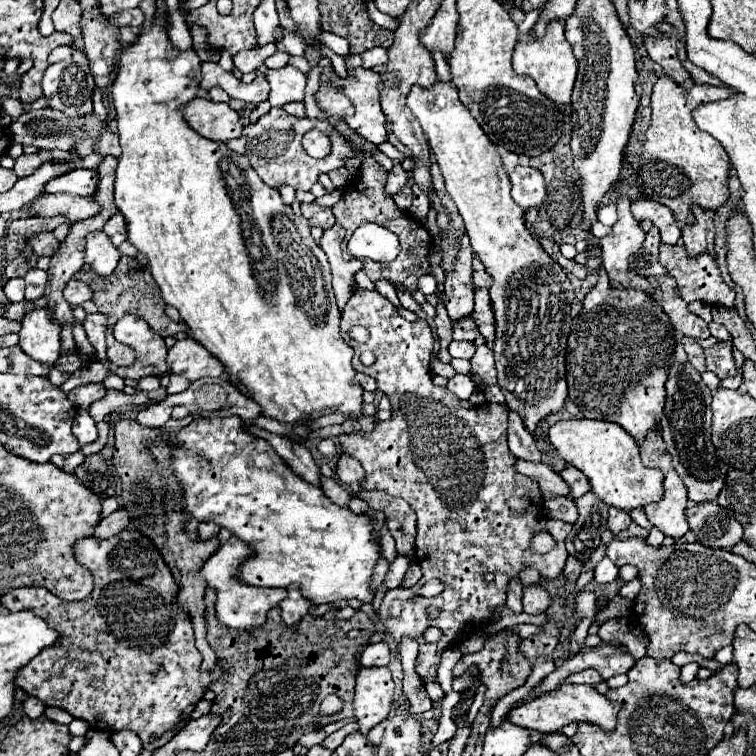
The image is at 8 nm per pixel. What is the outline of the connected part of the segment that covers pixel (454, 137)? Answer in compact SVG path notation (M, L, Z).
M452 82L432 84L430 88L414 86L408 98L408 106L412 114L420 120L424 136L438 160L442 176L446 180L446 190L458 206L460 216L464 218L466 232L470 236L472 250L480 256L486 272L492 276L490 300L496 320L496 342L494 342L494 358L498 370L498 386L506 398L510 410L518 412L524 420L524 426L530 434L536 434L538 424L558 410L562 410L568 388L566 388L566 340L570 334L570 308L576 298L574 286L570 284L564 270L548 270L552 266L552 258L544 252L540 242L532 236L530 228L524 222L524 210L512 202L510 196L510 178L504 170L500 152L492 146L476 118L472 118L470 110L460 102L458 90Z

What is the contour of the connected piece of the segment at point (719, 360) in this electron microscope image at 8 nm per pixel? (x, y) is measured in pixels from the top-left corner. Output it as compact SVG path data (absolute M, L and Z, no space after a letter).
M718 342L716 346L706 350L706 366L710 372L714 372L720 380L736 374L736 364L732 358L732 346L730 342Z

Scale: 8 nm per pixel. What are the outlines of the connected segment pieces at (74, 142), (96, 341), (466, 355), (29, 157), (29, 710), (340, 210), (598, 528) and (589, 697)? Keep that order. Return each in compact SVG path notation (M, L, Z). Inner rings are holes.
M44 108L44 110L28 110L20 116L18 122L10 124L12 140L20 144L32 144L38 150L80 150L80 158L86 158L88 154L98 152L102 158L122 154L121 146L118 144L118 134L110 132L106 122L100 120L98 114L88 114L88 118L70 118L64 116L60 110Z
M86 314L86 320L84 320L84 330L90 338L90 344L94 346L96 350L96 360L106 364L106 366L112 366L106 358L106 340L104 340L104 332L106 332L106 316L104 314Z
M453 340L450 344L450 355L452 358L462 358L470 360L474 355L476 347L470 342Z
M22 154L20 158L16 158L14 164L14 172L18 178L26 178L30 176L36 168L40 168L42 164L42 156L40 154Z
M28 696L26 700L24 700L24 712L26 712L26 716L28 718L32 718L32 720L36 720L36 718L40 718L42 714L44 714L44 710L46 710L46 706L38 700L38 698L32 698L32 696Z
M364 154L364 160L362 160L362 170L360 170L360 180L356 180L348 190L346 194L342 196L342 200L334 206L334 216L336 216L336 224L344 226L346 228L346 234L352 236L352 232L362 226L364 222L374 222L374 224L380 224L388 230L392 230L398 238L400 238L400 254L398 254L398 260L394 262L386 262L386 264L380 264L380 262L374 262L374 260L362 260L364 266L362 270L368 274L368 278L372 282L376 282L378 278L388 278L392 284L402 284L404 288L408 288L410 292L414 292L418 286L418 278L422 274L430 274L430 264L428 264L428 254L430 254L430 248L432 248L432 236L428 234L428 230L416 220L412 218L408 212L402 212L392 196L386 194L384 186L386 186L386 172L382 170L382 166L370 156L370 154Z
M588 492L574 500L580 512L580 518L572 526L572 532L566 538L568 554L580 558L582 562L590 558L590 554L600 546L600 536L608 528L608 506L594 494Z
M564 684L560 690L556 692L548 692L542 694L538 698L534 698L528 704L522 704L514 710L510 710L508 720L516 726L528 728L528 730L536 730L540 734L552 734L552 732L560 732L566 724L570 722L588 722L594 726L600 726L604 732L612 732L616 728L616 716L618 716L620 704L608 700L606 696L598 694L594 686L580 686L580 684Z

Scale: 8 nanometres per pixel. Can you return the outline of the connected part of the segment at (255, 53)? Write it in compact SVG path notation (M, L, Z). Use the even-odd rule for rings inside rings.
M266 44L262 48L252 48L252 50L240 50L238 54L232 56L234 66L238 70L242 70L244 74L254 72L256 68L260 68L264 64L264 60L276 52L276 44Z

